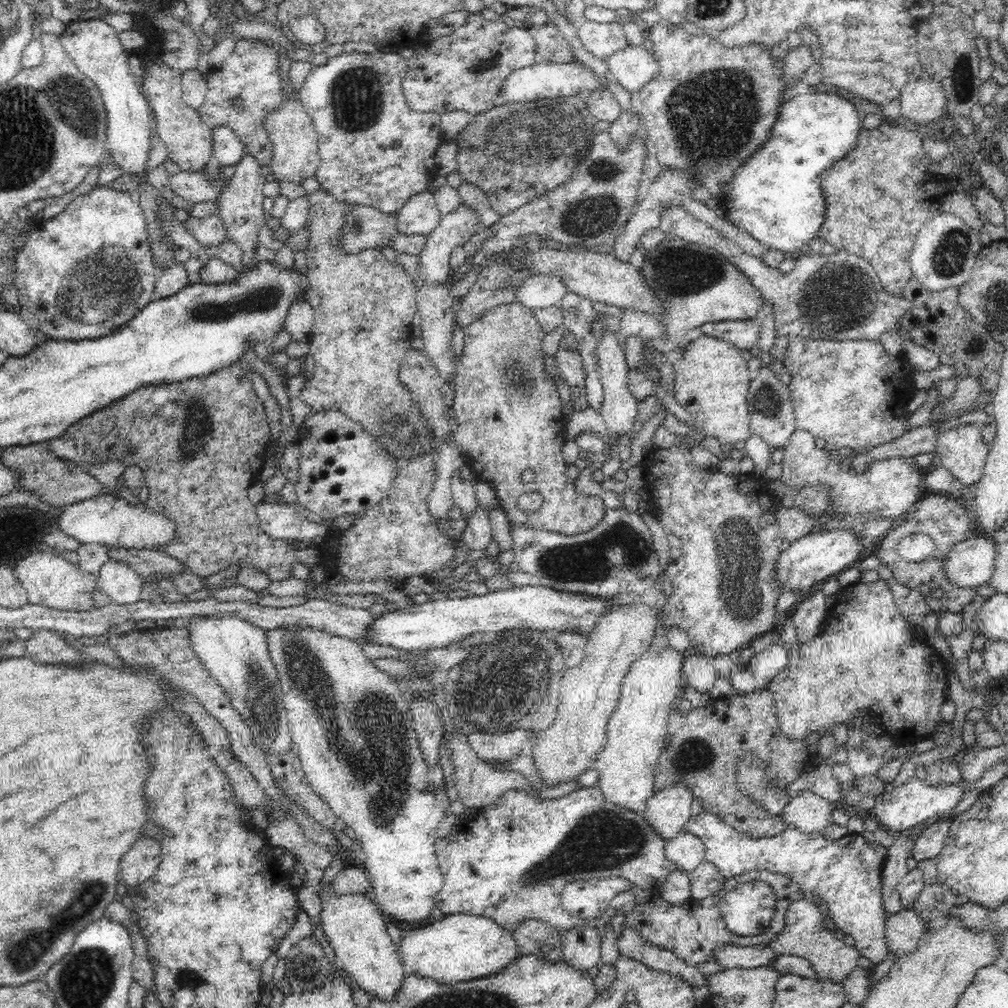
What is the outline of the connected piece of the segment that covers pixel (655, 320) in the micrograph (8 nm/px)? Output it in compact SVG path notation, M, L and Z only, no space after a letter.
M626 308L622 309L621 327L615 335L620 349L625 351L624 345L629 336L638 336L640 340L646 341L650 338L664 338L664 334L666 327L658 315Z

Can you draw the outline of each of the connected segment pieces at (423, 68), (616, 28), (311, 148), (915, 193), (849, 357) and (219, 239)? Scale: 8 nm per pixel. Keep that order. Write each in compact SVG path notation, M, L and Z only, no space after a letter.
M481 12L468 14L466 22L454 29L448 36L427 43L427 49L418 56L414 68L410 69L402 81L407 105L414 112L445 112L460 110L479 115L495 106L496 96L500 94L502 82L514 70L526 68L538 60L534 38L523 25L510 27L508 24L487 20Z
M585 20L578 26L578 32L584 48L603 62L629 46L622 23Z
M297 90L297 94L294 98L291 98L284 93L284 102L282 106L280 106L278 110L274 110L272 114L268 114L266 120L264 120L264 129L266 129L266 133L268 133L268 137L270 137L273 146L273 156L270 164L272 167L272 174L276 176L276 180L278 181L300 183L304 178L316 176L317 168L321 161L319 155L318 135L316 134L310 115L299 100L298 92L299 91Z
M899 118L882 120L876 128L863 128L850 154L825 168L821 174L826 214L818 237L838 250L868 260L885 292L894 296L902 296L904 287L913 278L910 258L918 233L927 220L942 213L942 203L955 192L946 184L952 181L951 175L939 175L930 168L932 162L923 149L924 133Z
M795 336L786 349L783 364L792 377L788 388L797 428L810 432L816 439L824 438L828 450L848 447L852 448L853 455L904 436L910 430L907 422L911 412L906 411L906 404L916 383L916 374L910 373L909 360L905 353L888 355L879 341L816 340Z
M219 214L206 218L194 218L189 215L189 219L183 223L190 234L202 245L202 247L218 247L229 238L224 221Z

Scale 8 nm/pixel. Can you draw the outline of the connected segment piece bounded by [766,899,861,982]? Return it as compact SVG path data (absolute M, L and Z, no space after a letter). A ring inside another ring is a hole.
M806 899L794 900L786 908L784 930L766 945L780 955L802 956L808 959L816 969L820 981L826 979L826 981L842 982L843 978L857 967L856 960L861 956L861 952L854 946L846 945L839 933L824 928L822 924L824 913L824 908L816 903Z

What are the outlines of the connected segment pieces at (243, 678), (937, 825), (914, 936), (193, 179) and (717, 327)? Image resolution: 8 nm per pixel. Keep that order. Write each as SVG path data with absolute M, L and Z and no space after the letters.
M228 615L223 617L188 618L187 632L192 650L227 692L232 707L252 728L255 744L271 754L295 751L283 690L274 661L270 658L266 630L250 621Z
M942 819L926 826L916 836L912 856L918 862L925 859L935 859L942 851L949 826L950 821L942 821Z
M913 907L892 914L884 920L884 935L888 943L888 953L897 959L912 952L920 937L927 931L927 924Z
M179 171L169 176L170 189L190 203L216 202L220 198L222 187L212 183L204 173Z
M755 319L746 321L720 321L703 324L700 327L702 335L723 340L740 348L743 352L750 352L757 346L761 323Z

